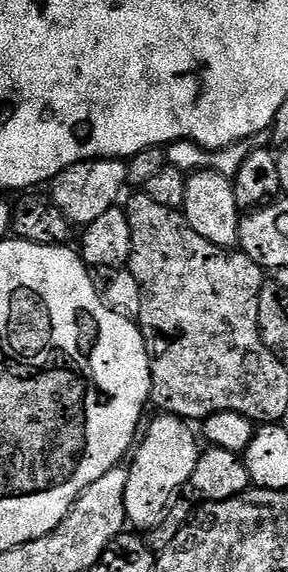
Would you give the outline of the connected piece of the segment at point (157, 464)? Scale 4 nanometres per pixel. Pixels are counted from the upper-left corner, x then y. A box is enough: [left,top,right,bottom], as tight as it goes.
[125,413,202,531]

